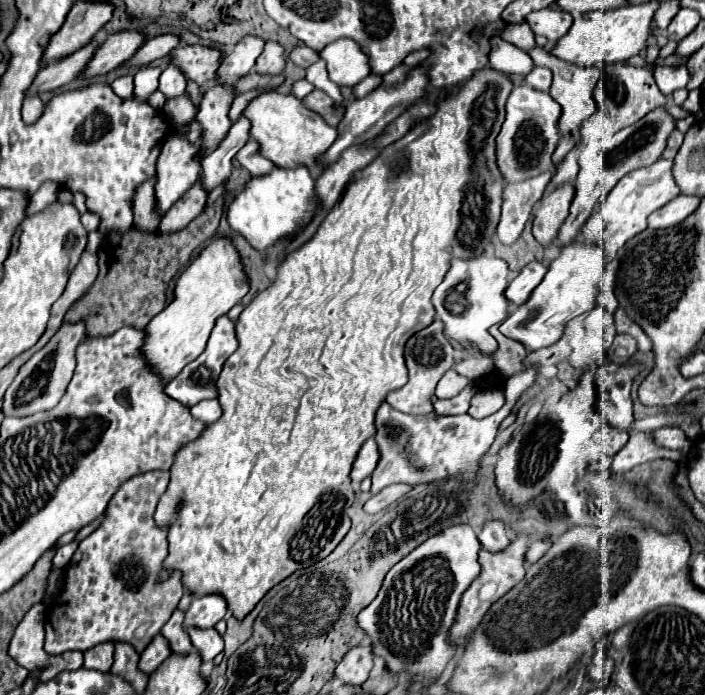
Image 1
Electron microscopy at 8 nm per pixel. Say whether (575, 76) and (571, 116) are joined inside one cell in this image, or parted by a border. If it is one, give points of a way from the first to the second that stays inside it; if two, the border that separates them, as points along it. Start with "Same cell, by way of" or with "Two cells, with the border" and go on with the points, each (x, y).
Same cell, by way of (573, 117)

